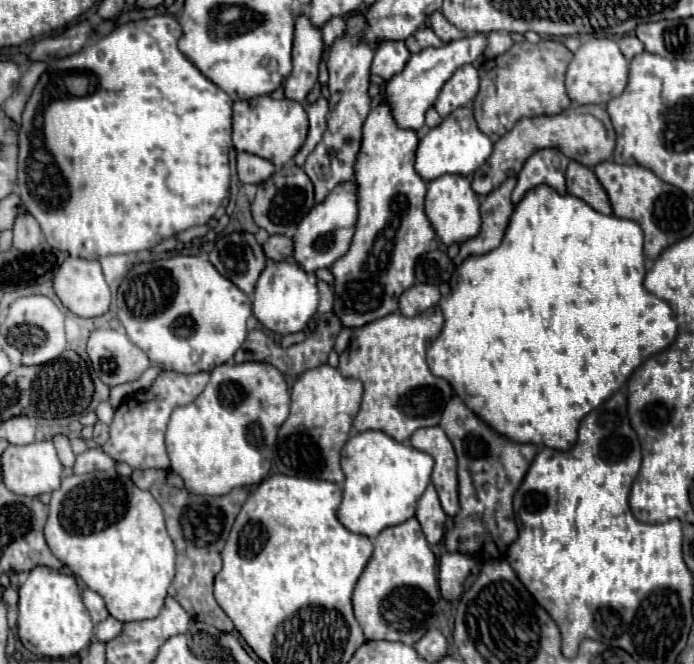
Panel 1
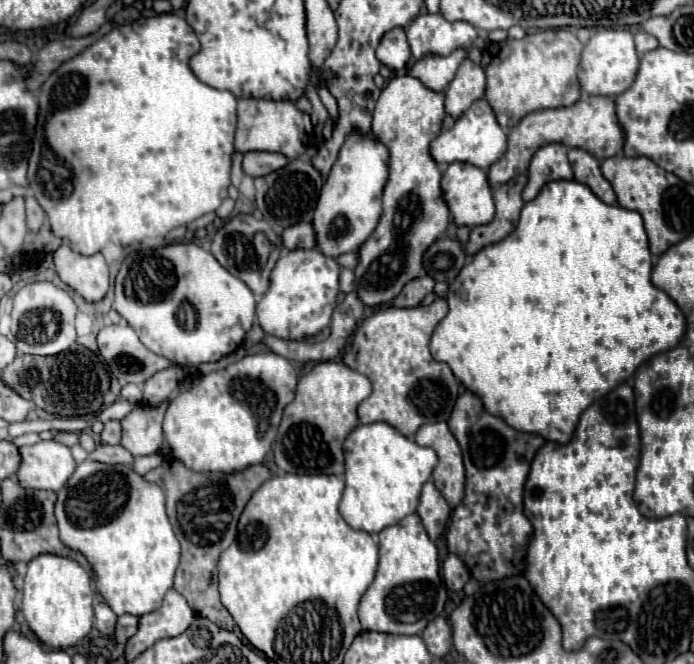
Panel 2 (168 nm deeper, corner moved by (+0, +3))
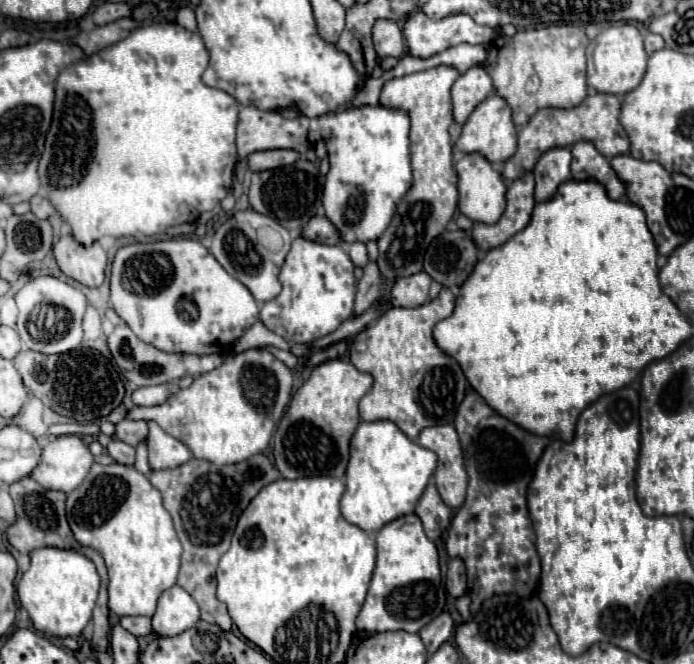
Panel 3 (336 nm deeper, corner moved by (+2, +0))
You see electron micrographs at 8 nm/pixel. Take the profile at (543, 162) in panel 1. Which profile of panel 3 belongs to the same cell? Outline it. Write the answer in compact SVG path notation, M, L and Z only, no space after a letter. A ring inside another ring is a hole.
M567 147L549 149L539 157L533 169L535 201L547 201L549 197L553 197L559 183L571 179L569 163L571 163L571 151Z

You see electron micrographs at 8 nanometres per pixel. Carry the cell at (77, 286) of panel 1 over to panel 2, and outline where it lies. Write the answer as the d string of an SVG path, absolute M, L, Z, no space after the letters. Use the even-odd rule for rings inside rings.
M67 244L55 250L55 266L59 278L77 290L87 302L97 302L109 290L109 268L103 254L83 256Z

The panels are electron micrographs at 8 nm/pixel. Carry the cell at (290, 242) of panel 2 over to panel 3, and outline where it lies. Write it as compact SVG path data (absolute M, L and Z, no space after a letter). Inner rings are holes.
M327 217L309 219L309 223L303 227L301 235L305 235L305 239L313 239L317 243L327 243L327 245L339 245L341 243L337 229L329 223Z

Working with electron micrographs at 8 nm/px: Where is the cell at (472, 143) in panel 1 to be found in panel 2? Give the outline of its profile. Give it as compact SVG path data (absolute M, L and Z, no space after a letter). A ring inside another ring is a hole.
M485 98L471 104L471 108L455 122L451 130L441 132L431 144L431 154L439 164L451 164L455 160L467 160L469 164L479 164L479 168L489 168L495 164L507 150L507 136L499 126L493 108Z

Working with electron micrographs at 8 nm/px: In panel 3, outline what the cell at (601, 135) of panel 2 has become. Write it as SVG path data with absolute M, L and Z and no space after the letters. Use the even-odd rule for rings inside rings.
M589 93L583 103L571 107L571 109L539 109L529 123L519 131L517 135L517 151L513 157L509 157L503 163L501 169L501 177L505 181L513 181L519 179L521 175L529 173L537 159L553 149L553 147L571 147L577 141L591 141L597 151L601 151L601 155L605 157L615 157L615 155L623 155L629 153L629 139L621 137L613 125L619 125L619 97L617 95L605 95L605 93Z

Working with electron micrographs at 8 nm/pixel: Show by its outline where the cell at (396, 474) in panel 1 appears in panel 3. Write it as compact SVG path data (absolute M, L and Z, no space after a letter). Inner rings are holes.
M391 421L359 423L351 437L351 457L347 465L347 489L341 499L343 517L367 533L379 531L385 523L409 515L437 467L437 455L413 443Z

